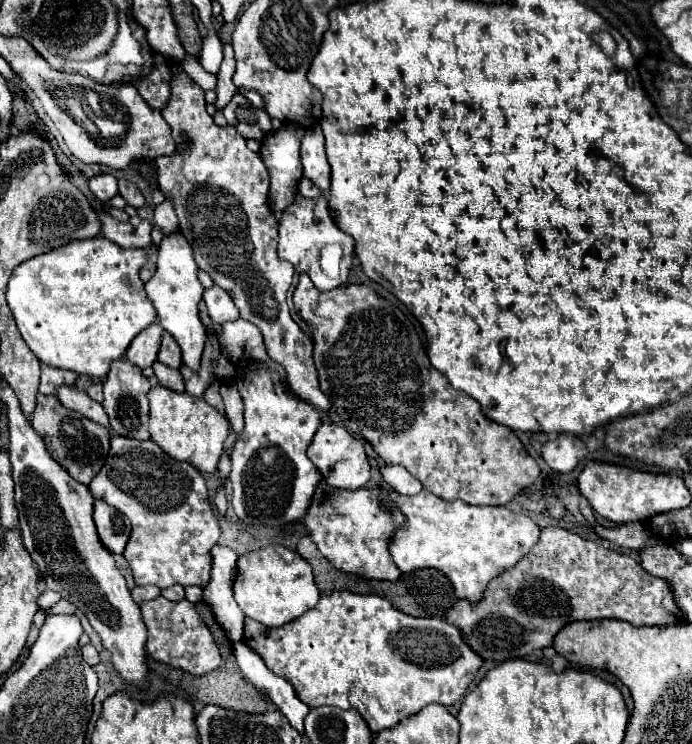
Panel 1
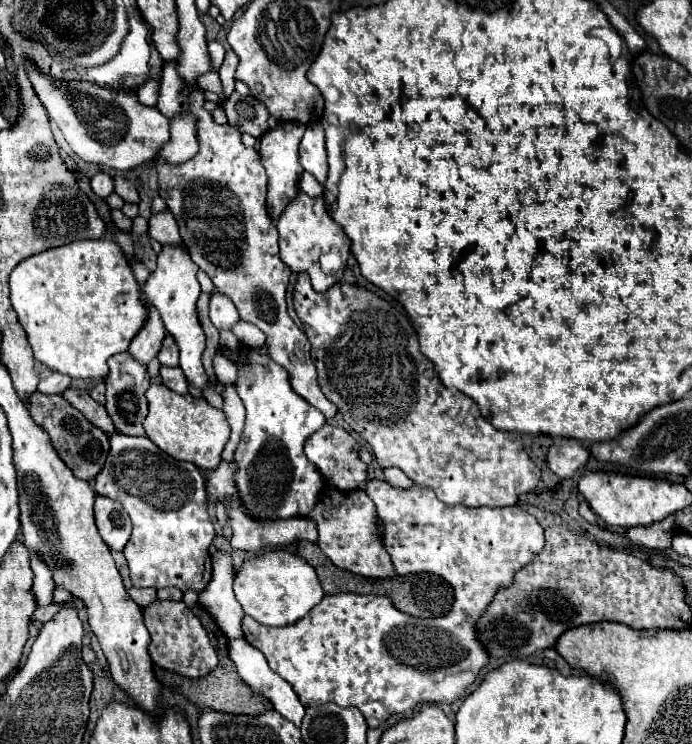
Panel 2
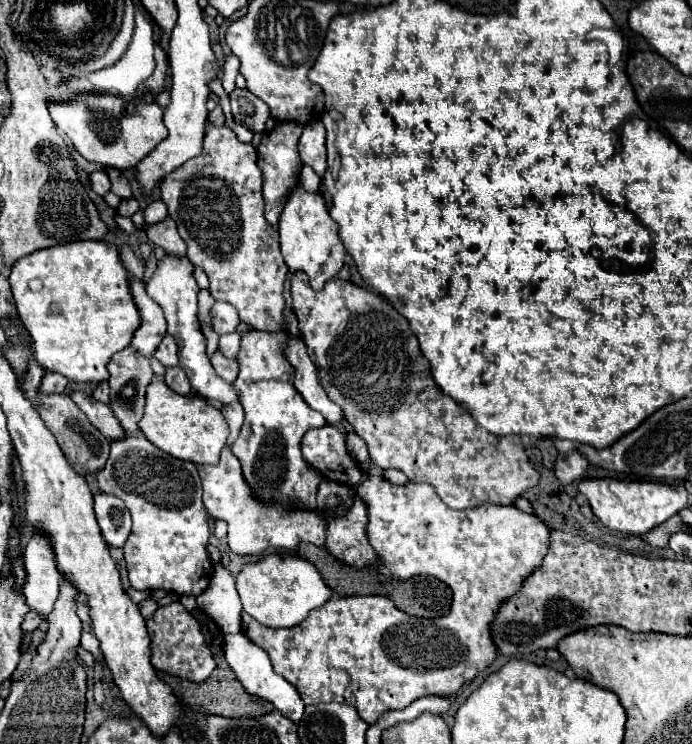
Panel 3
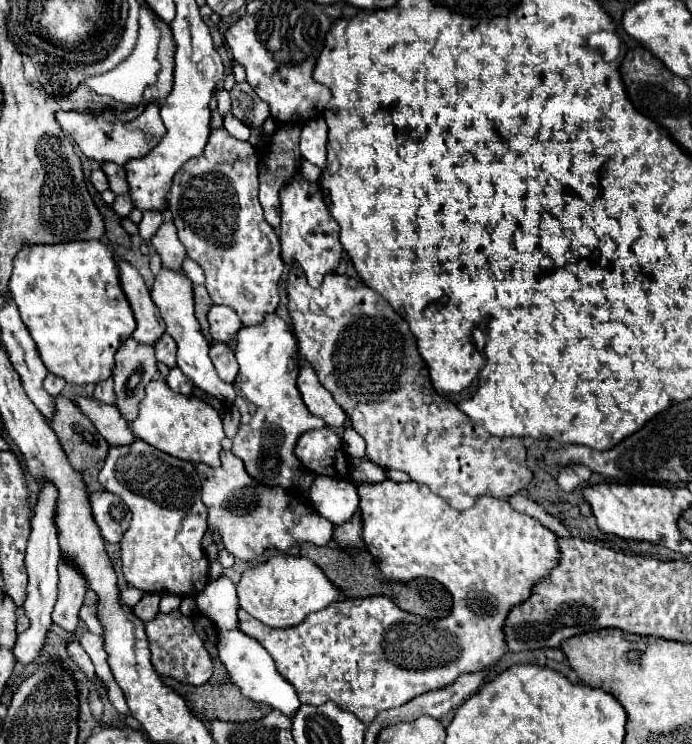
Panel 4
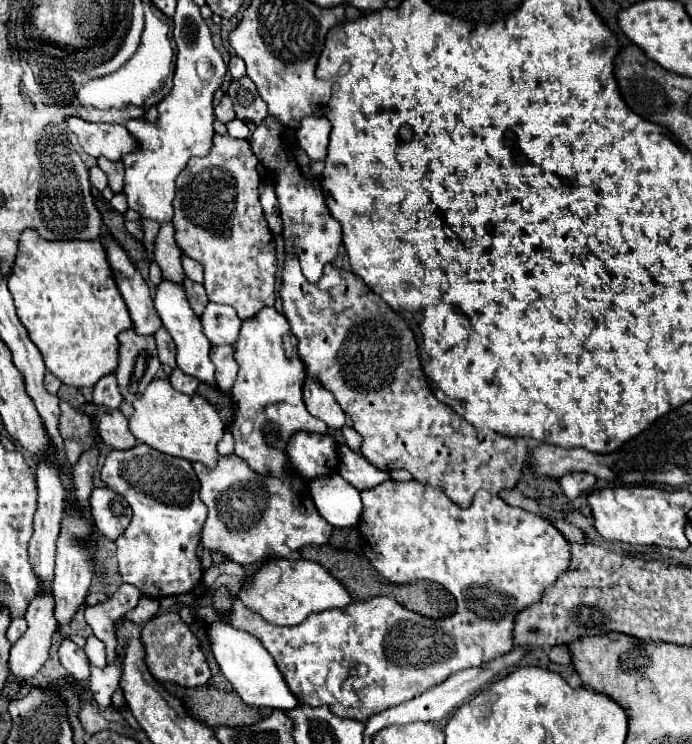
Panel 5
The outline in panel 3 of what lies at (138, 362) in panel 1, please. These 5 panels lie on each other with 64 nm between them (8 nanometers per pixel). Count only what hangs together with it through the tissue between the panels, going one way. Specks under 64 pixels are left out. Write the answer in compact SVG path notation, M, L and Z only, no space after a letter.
M136 278L130 280L130 288L132 288L132 296L134 302L140 310L142 316L142 324L134 334L132 340L132 348L140 354L140 356L152 356L160 344L160 340L166 334L166 324L164 324L164 316L160 312L160 306L144 292L144 284Z

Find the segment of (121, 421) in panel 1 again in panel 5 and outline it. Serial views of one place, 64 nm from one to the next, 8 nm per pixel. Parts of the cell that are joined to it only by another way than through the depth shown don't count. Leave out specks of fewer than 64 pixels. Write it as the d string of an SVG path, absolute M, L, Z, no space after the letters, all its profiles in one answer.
M126 330L118 336L120 356L116 368L116 380L124 402L132 404L146 386L154 380L160 360L154 336L138 336L134 330Z

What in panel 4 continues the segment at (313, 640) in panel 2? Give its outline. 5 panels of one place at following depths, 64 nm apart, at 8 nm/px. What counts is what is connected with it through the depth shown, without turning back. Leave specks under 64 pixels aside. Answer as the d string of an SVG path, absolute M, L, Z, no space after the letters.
M384 480L384 482L376 482L376 484L360 484L358 486L358 498L360 498L360 510L362 510L362 518L364 518L364 542L368 546L368 552L374 556L374 562L378 564L380 572L392 580L414 580L414 578L434 578L440 584L444 584L449 592L453 595L453 605L451 612L446 618L438 618L438 620L428 620L428 618L420 618L414 614L408 614L404 610L400 610L390 598L384 596L372 596L372 598L348 598L348 600L340 600L340 602L332 602L332 606L326 606L324 610L312 612L306 616L306 620L298 626L292 628L270 628L264 626L262 622L258 622L256 618L252 618L246 610L238 610L238 618L240 618L240 630L252 638L256 638L274 658L276 662L276 670L296 688L296 694L300 698L302 704L312 704L312 706L320 706L328 700L340 704L344 710L354 712L364 724L370 724L378 712L382 710L390 710L390 708L398 708L402 704L406 704L408 700L428 692L428 690L440 690L446 688L448 684L454 684L458 676L468 674L468 672L480 672L490 668L502 654L506 654L506 644L504 644L504 620L510 612L512 606L520 604L522 600L526 600L530 596L530 588L534 582L538 582L540 578L548 576L550 570L556 566L560 552L558 552L558 542L556 542L556 534L550 532L546 526L542 526L538 520L516 512L508 502L504 500L496 500L490 496L482 496L478 498L478 502L468 508L468 510L454 510L450 508L438 494L434 494L428 486L424 484L416 484L416 482L392 482L392 480Z

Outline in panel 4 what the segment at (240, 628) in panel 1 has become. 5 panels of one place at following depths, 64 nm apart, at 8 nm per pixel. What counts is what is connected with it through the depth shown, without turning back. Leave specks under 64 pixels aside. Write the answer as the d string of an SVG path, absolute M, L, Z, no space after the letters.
M220 576L214 582L208 582L208 586L196 596L198 610L204 612L208 618L212 618L218 628L222 630L236 630L238 628L238 594L236 586L230 578Z

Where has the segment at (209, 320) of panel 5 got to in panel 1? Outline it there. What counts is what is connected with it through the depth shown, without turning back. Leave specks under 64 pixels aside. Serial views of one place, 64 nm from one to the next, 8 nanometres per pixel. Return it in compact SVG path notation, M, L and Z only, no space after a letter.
M216 284L212 288L208 288L208 290L204 290L204 302L206 302L206 308L208 308L210 318L216 324L230 322L230 320L236 320L238 318L238 308L234 306L232 298L228 296L228 292L224 292Z

